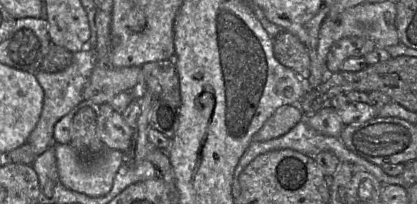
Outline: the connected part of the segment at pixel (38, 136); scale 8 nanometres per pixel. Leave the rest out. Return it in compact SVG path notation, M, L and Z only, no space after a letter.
M83 49L73 54L71 63L65 69L52 73L38 70L34 74L44 91L40 118L27 141L36 156L56 144L53 137L54 126L63 116L83 101L82 92L90 80L96 62L94 51Z

